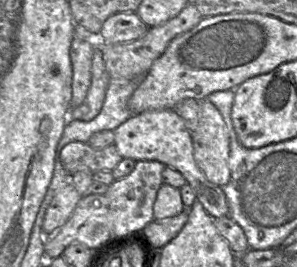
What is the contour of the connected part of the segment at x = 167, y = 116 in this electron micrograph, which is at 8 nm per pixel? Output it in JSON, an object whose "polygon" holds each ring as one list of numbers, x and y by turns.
{"polygon":[[173,110,147,111,131,117,114,131,114,146,122,159,133,161,157,161,178,171,193,189,196,200,213,218,229,216,229,206,222,187,206,179,193,156,191,133]]}

